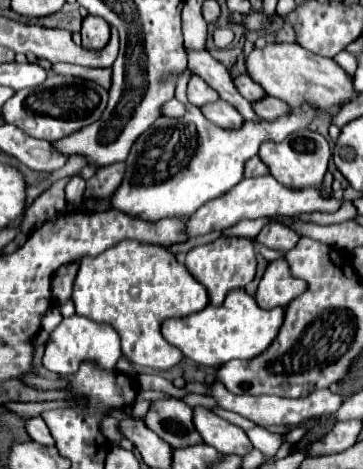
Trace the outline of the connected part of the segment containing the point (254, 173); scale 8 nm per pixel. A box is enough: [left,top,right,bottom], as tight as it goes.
[244,155,270,177]

